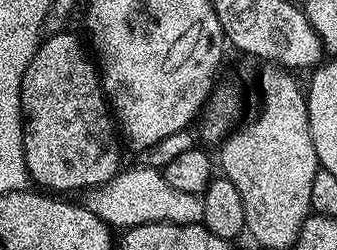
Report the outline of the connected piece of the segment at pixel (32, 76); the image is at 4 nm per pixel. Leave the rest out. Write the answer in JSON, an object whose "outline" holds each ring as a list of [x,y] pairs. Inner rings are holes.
{"outline":[[[64,31],[57,34],[46,36],[41,44],[37,46],[37,54],[31,59],[27,71],[23,75],[21,84],[21,120],[23,122],[23,147],[25,148],[25,162],[29,172],[29,180],[34,186],[48,191],[53,195],[73,195],[69,193],[80,194],[82,191],[98,189],[103,183],[107,183],[122,168],[121,149],[117,146],[119,142],[118,134],[115,132],[115,121],[111,116],[109,102],[105,99],[105,92],[101,89],[101,75],[87,48],[86,42],[81,41],[72,31]]]}

